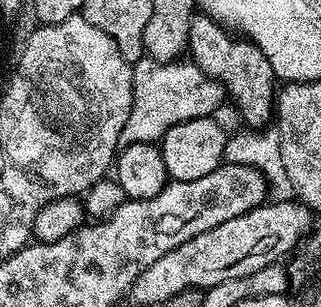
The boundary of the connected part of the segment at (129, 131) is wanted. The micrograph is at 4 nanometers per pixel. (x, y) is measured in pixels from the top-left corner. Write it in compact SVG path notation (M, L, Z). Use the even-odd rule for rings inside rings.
M149 55L134 61L133 102L129 118L121 130L120 145L155 144L162 141L163 135L181 122L189 122L198 116L215 116L218 108L225 104L222 84L209 78L190 59L180 58L162 64Z

